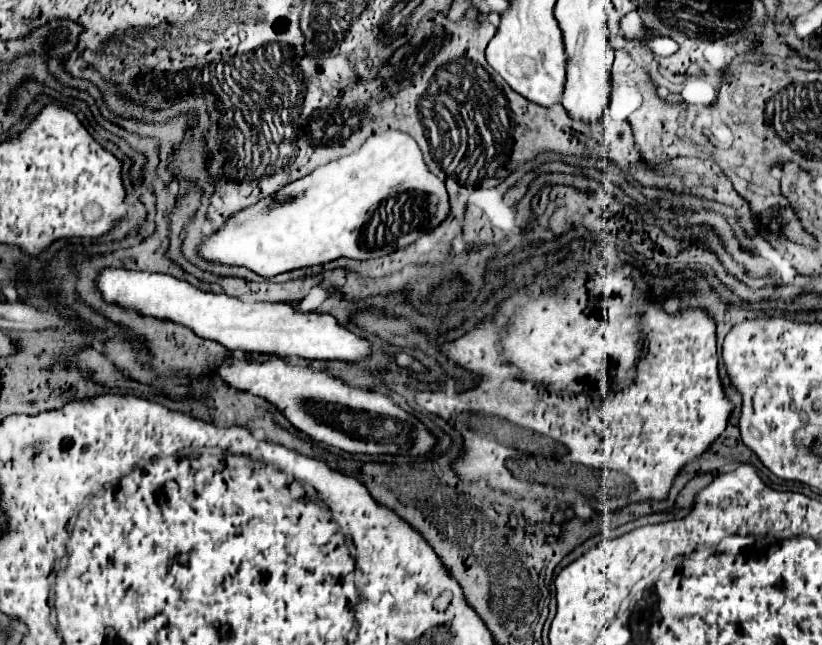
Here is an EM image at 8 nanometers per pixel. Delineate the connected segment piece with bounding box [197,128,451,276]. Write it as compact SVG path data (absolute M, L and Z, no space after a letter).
M391 128L371 136L357 152L323 164L311 174L279 188L275 194L231 214L219 230L199 242L197 256L209 264L245 266L259 276L275 276L337 258L367 260L391 254L437 228L449 214L447 188L427 168L419 144L407 132Z

